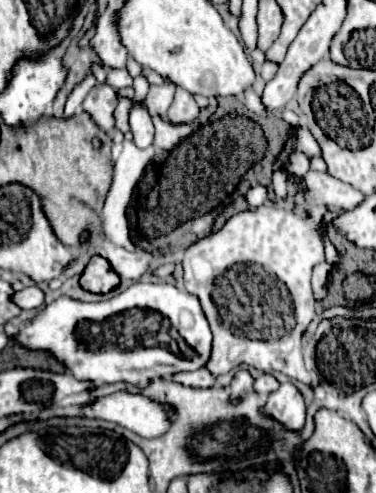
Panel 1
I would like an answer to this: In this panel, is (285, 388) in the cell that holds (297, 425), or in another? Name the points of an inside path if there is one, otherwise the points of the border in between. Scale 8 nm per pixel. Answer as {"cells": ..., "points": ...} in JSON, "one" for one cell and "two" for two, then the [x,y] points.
{"cells":"one","points":[[291,407]]}

